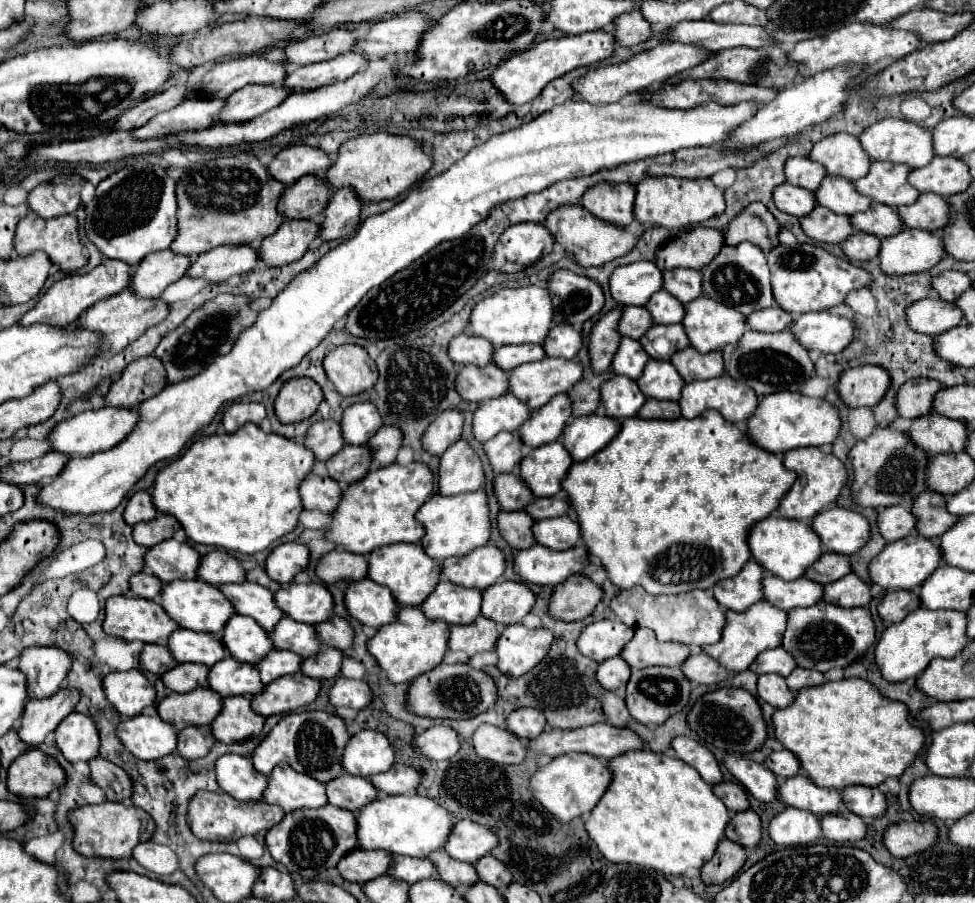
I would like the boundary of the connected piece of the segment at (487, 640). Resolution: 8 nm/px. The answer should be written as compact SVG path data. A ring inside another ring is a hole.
M478 616L472 624L452 626L448 646L450 650L464 650L468 656L474 656L478 652L494 650L498 636L498 624L486 616Z

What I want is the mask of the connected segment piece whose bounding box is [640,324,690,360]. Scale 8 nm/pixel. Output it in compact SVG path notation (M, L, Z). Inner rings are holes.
M682 324L652 326L652 330L648 330L648 334L644 334L644 338L640 338L640 342L642 342L644 350L650 354L650 358L654 358L654 360L670 360L676 350L684 350L690 344L690 340L688 340ZM656 338L666 338L670 342L670 352L668 354L662 356L662 354L658 354L654 350L654 340Z

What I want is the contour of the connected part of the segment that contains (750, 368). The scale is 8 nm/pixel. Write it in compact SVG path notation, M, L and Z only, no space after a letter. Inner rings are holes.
M746 330L744 338L736 346L726 346L724 350L724 372L738 382L744 382L756 390L756 394L766 396L776 392L776 384L780 386L778 390L800 390L800 388L790 388L798 384L806 384L814 376L814 362L808 356L808 350L796 340L796 336L788 330L784 332L754 332Z

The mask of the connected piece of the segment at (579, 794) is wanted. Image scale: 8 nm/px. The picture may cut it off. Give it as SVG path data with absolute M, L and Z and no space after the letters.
M564 754L548 762L546 766L538 768L538 772L532 776L532 792L534 798L560 822L570 822L574 818L584 818L592 812L592 808L600 802L604 792L608 790L612 782L612 772L608 768L608 762L602 758L596 758L592 754Z

